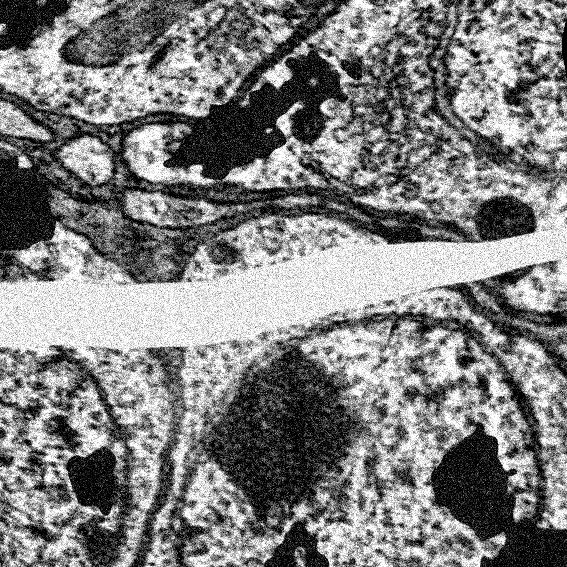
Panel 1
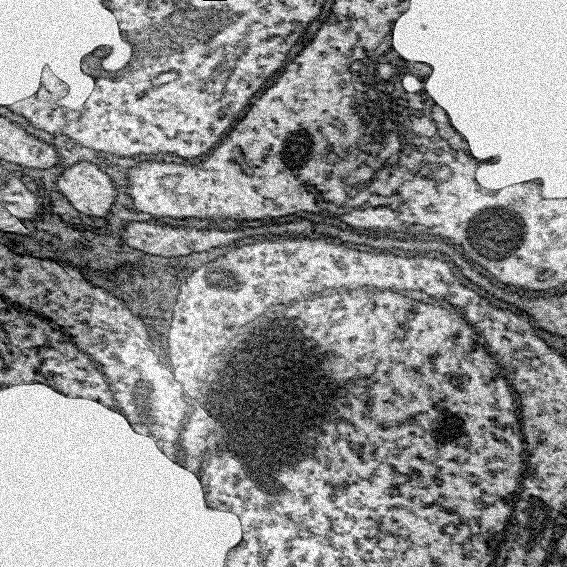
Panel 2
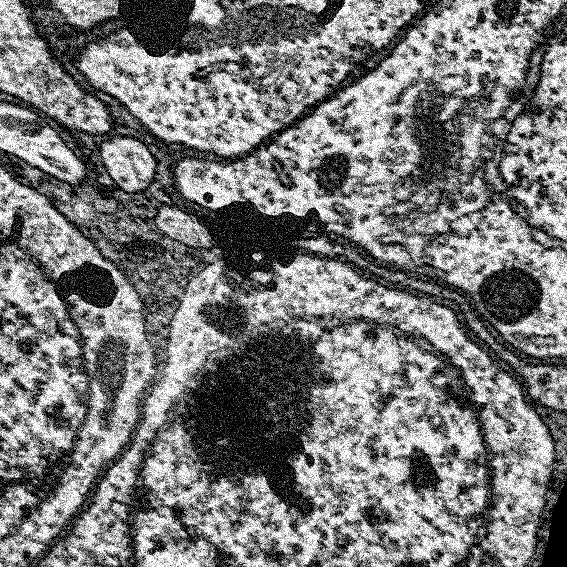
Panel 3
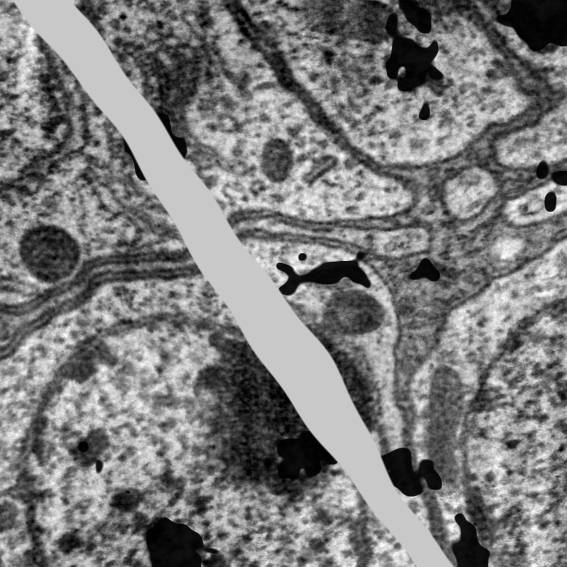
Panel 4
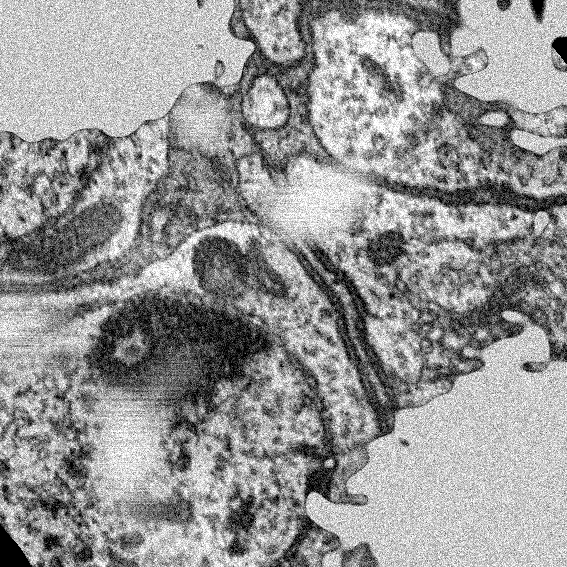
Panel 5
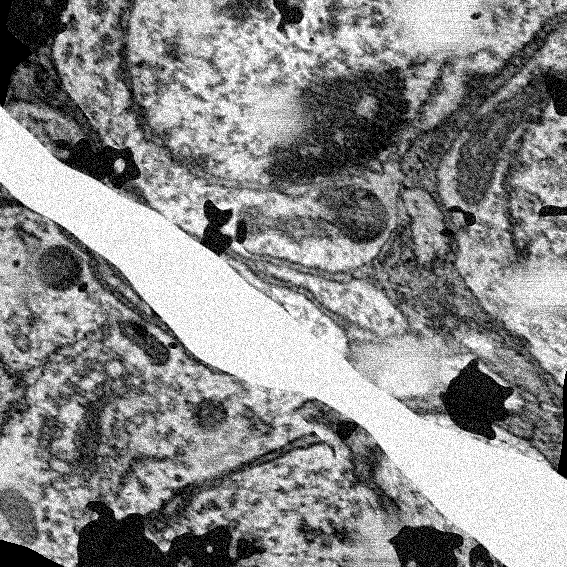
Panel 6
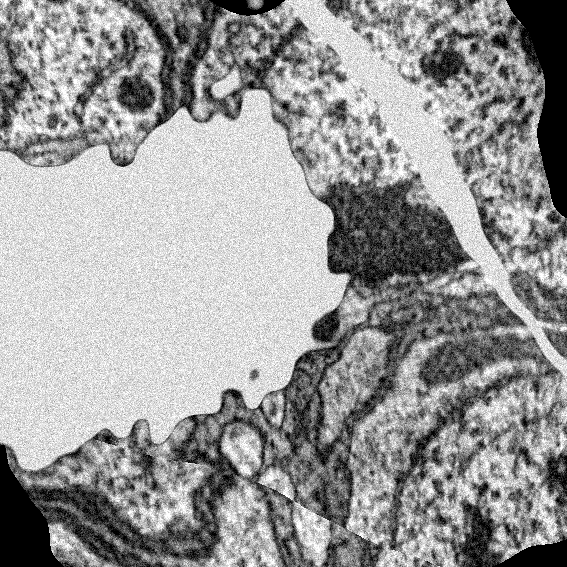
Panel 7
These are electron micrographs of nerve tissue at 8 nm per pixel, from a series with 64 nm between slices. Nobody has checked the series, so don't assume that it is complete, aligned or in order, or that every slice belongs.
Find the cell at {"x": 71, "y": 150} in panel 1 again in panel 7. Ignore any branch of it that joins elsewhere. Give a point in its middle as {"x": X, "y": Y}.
{"x": 242, "y": 445}

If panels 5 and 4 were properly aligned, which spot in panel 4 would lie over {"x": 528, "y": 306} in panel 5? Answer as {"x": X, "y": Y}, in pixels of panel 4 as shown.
{"x": 151, "y": 75}

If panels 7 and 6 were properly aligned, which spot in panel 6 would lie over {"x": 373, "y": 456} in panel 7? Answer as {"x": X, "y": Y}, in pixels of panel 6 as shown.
{"x": 495, "y": 280}

